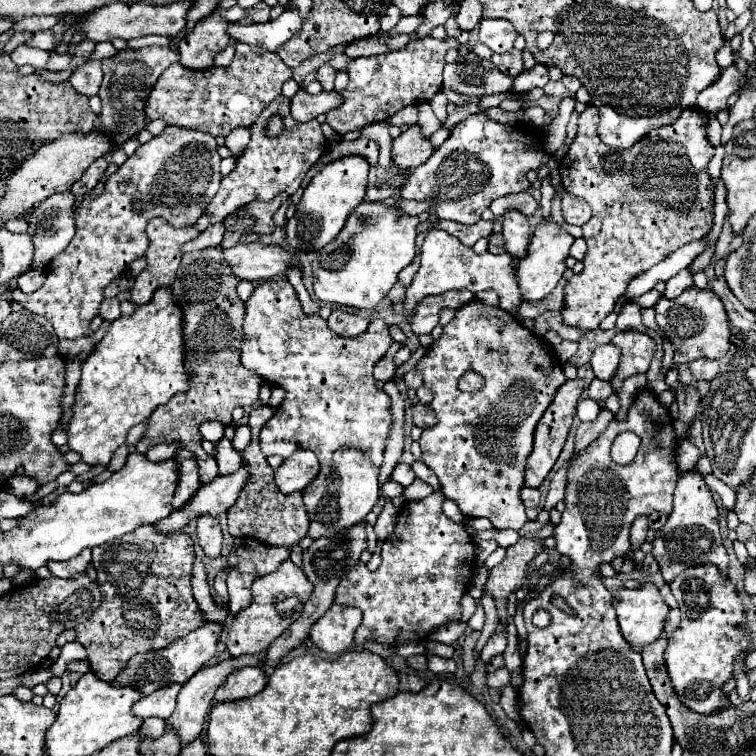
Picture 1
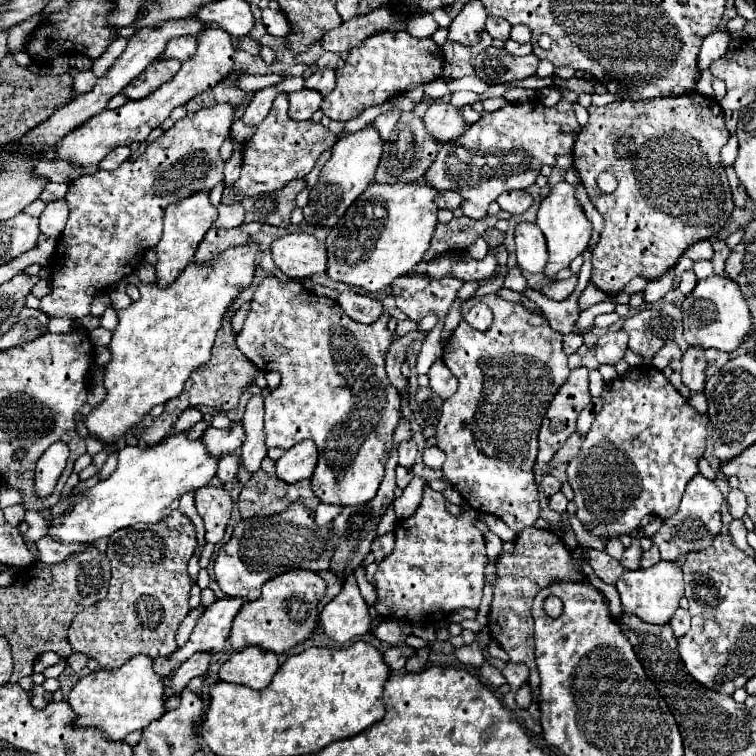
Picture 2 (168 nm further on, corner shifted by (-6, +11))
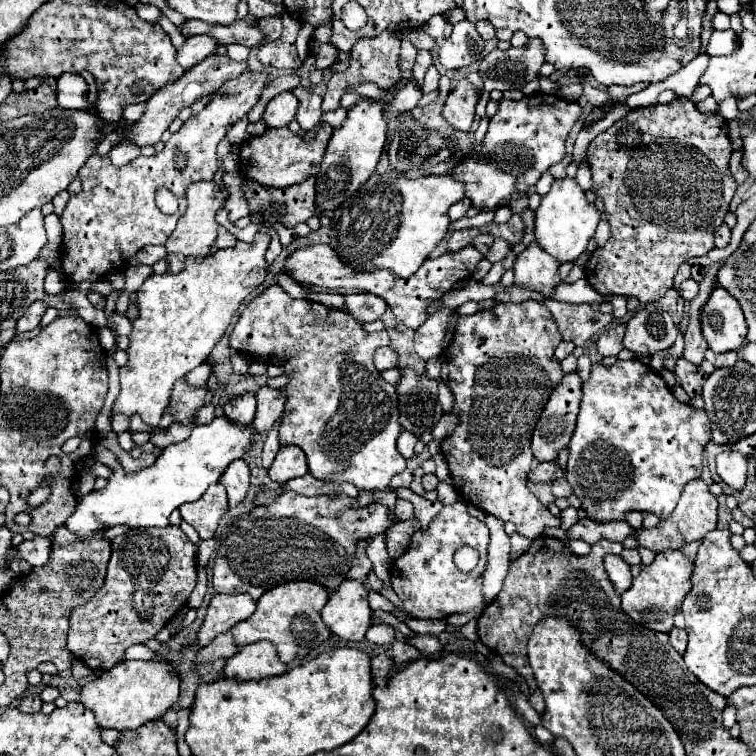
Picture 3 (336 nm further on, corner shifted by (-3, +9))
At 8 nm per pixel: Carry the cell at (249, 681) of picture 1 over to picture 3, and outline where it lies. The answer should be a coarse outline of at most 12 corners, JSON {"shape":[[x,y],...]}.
{"shape":[[254,642],[226,660],[238,682],[288,670],[272,642]]}

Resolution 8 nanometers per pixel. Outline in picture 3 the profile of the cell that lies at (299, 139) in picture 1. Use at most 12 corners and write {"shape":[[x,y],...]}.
{"shape":[[268,128],[240,148],[242,172],[286,188],[320,172],[330,136],[310,144]]}

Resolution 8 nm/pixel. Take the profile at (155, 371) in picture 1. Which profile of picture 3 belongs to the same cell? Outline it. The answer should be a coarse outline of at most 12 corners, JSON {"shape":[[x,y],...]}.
{"shape":[[270,236],[140,286],[114,412],[158,428],[266,280]]}

